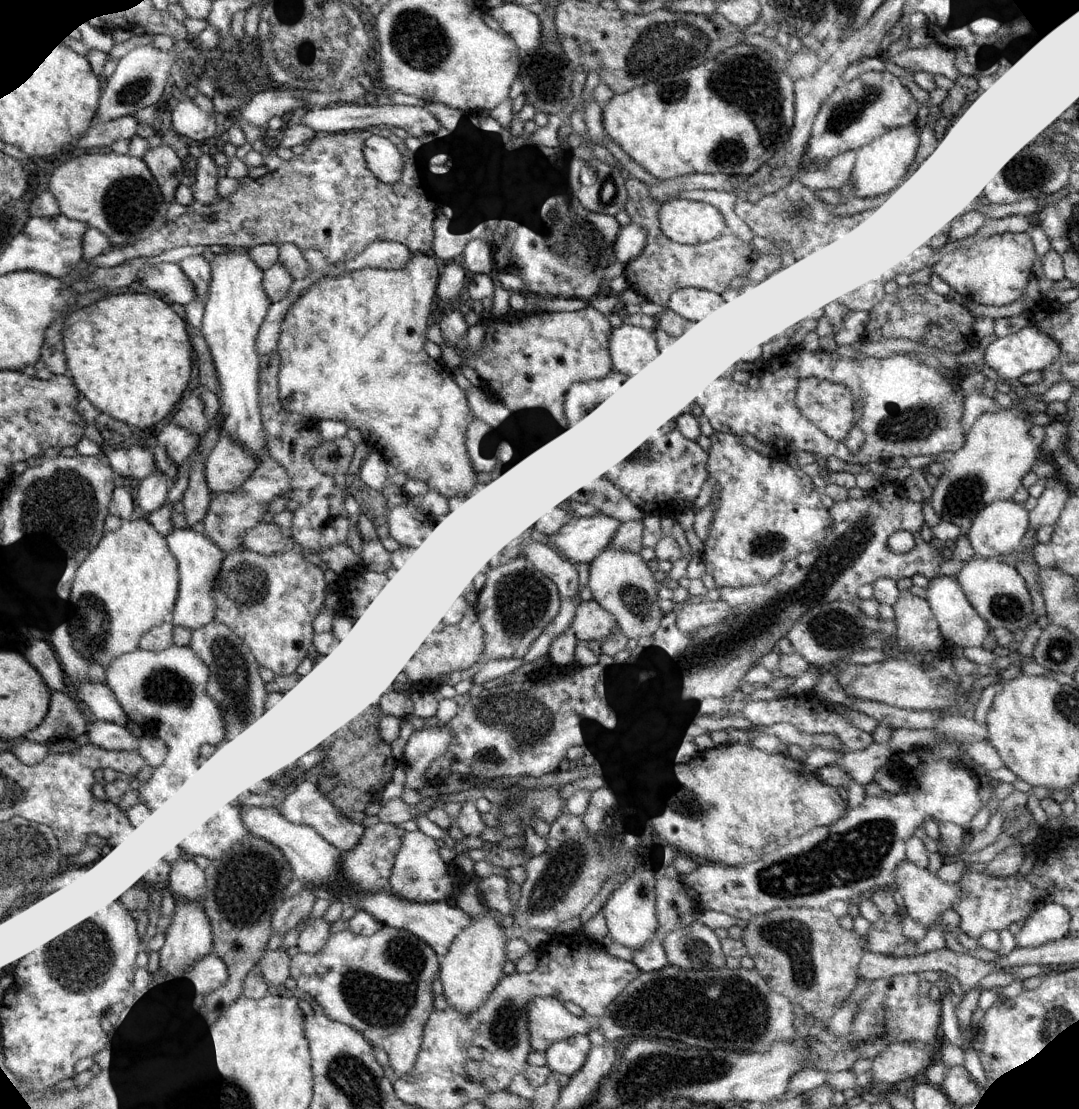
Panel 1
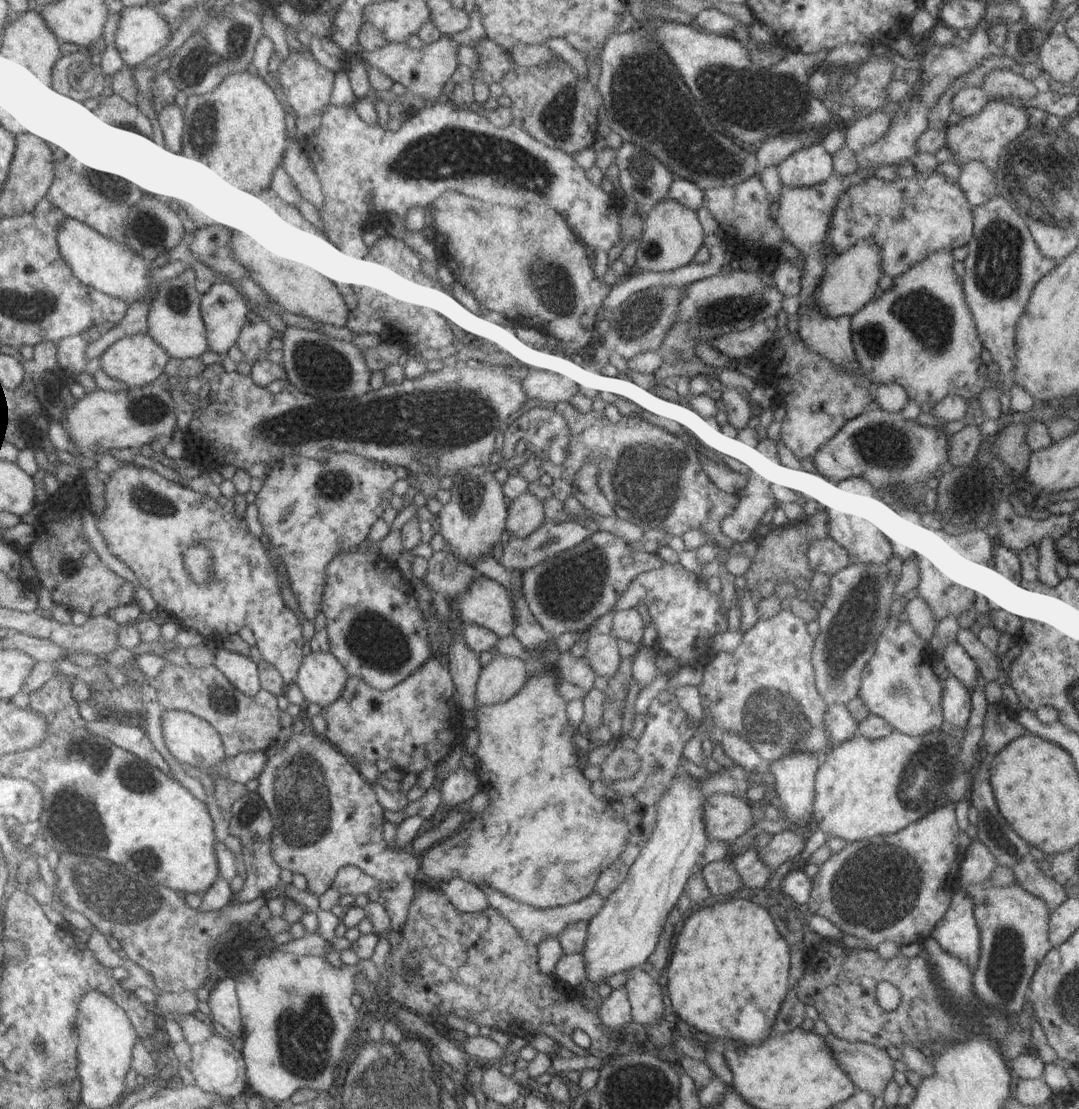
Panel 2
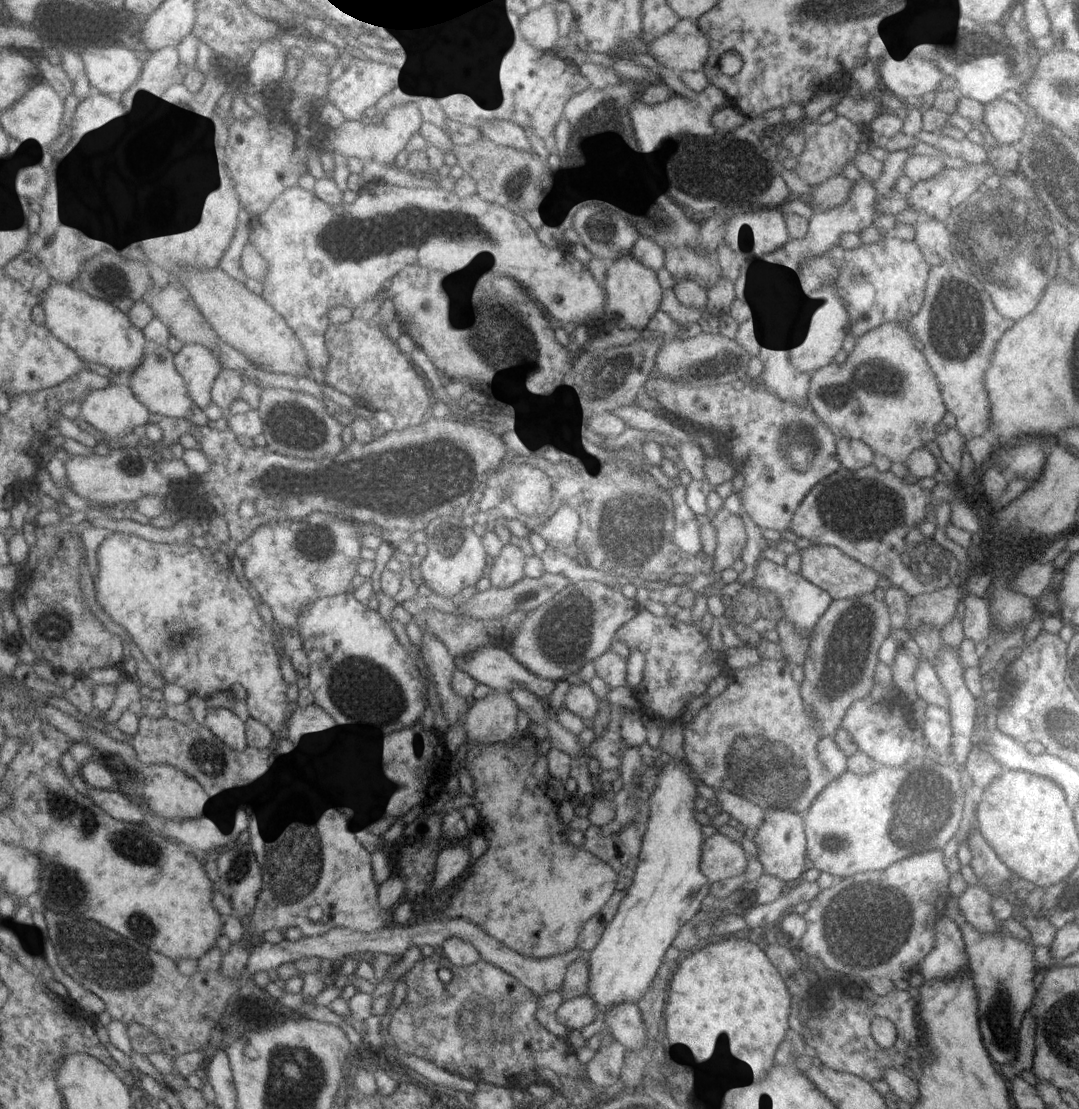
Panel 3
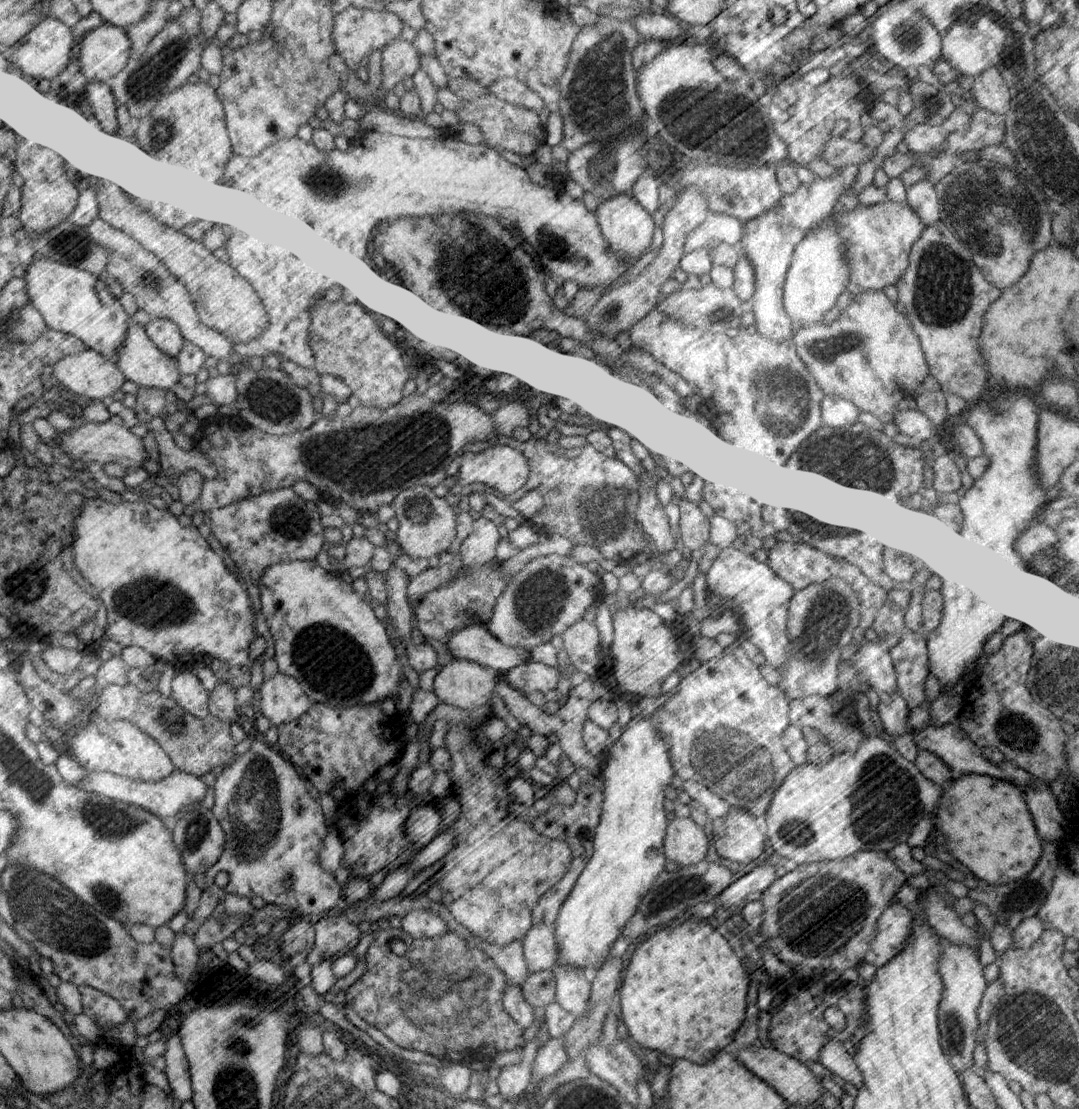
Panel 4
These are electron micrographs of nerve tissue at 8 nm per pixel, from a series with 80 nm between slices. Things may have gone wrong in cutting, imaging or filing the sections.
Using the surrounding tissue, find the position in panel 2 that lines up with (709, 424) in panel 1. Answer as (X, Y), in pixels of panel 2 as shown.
(304, 623)

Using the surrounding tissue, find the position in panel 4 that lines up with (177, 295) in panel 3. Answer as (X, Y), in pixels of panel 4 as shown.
(152, 265)

